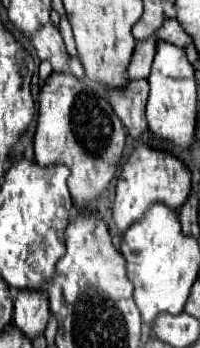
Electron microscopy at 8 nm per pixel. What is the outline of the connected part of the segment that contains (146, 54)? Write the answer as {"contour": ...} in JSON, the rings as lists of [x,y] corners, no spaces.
{"contour":[[[156,38],[136,42],[136,48],[134,48],[134,54],[132,54],[132,60],[130,60],[126,76],[130,80],[148,78],[150,66],[152,66],[152,60],[154,60],[154,52],[156,52]]]}

